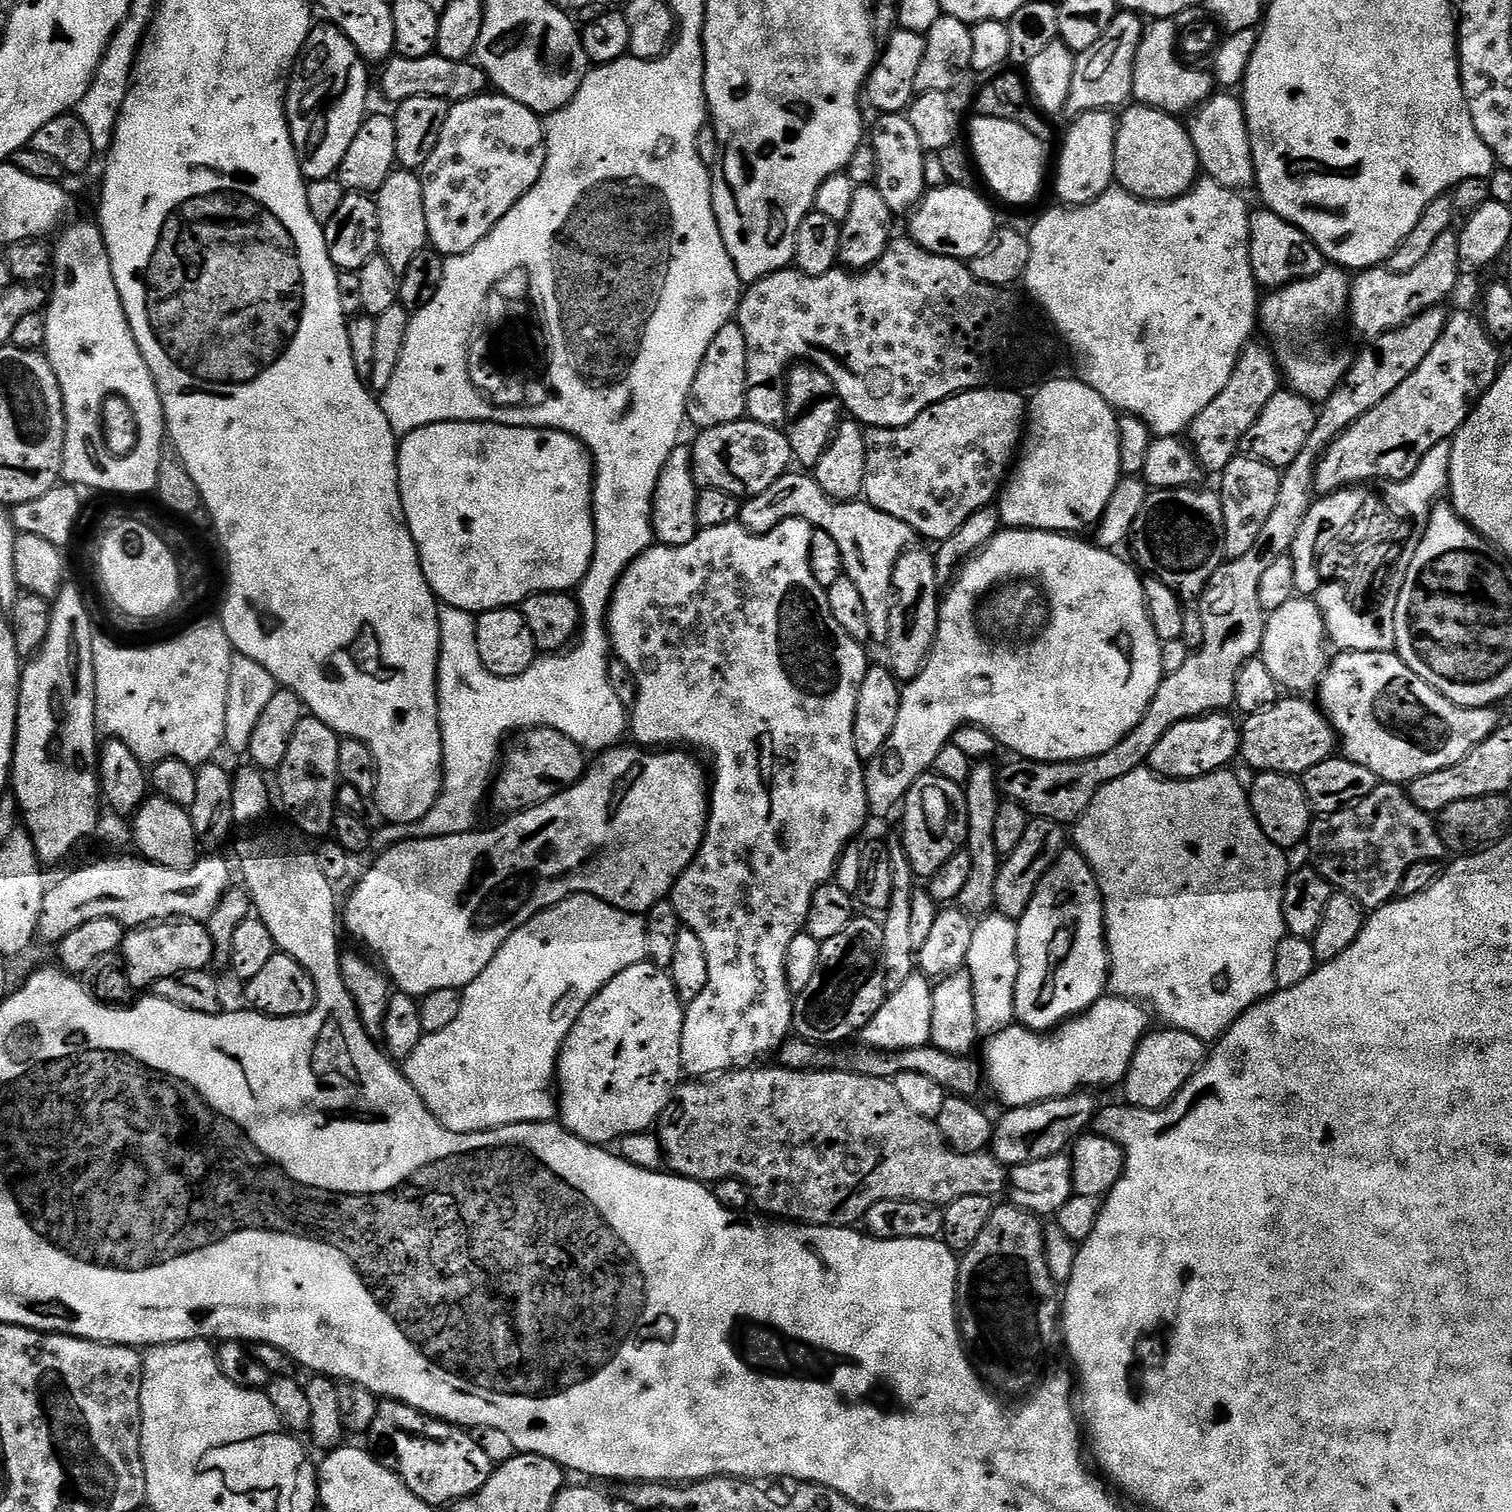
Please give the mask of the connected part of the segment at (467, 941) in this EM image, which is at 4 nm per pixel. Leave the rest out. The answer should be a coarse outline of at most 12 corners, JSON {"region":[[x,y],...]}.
{"region":[[688,750],[385,848],[342,928],[463,990],[567,896],[647,914],[708,828]]}

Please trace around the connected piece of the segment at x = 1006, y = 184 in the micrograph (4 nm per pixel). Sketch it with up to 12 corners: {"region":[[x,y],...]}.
{"region":[[973,115],[975,167],[1008,204],[1044,184],[1046,146],[1018,122]]}

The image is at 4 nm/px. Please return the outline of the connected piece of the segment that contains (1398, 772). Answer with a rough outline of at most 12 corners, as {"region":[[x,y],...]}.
{"region":[[1341,651],[1318,704],[1343,755],[1404,786],[1502,723],[1395,651]]}

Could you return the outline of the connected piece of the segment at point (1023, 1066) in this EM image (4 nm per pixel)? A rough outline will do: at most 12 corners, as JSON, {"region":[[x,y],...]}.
{"region":[[1105,994],[983,1041],[1005,1109],[1123,1085],[1145,1005]]}

